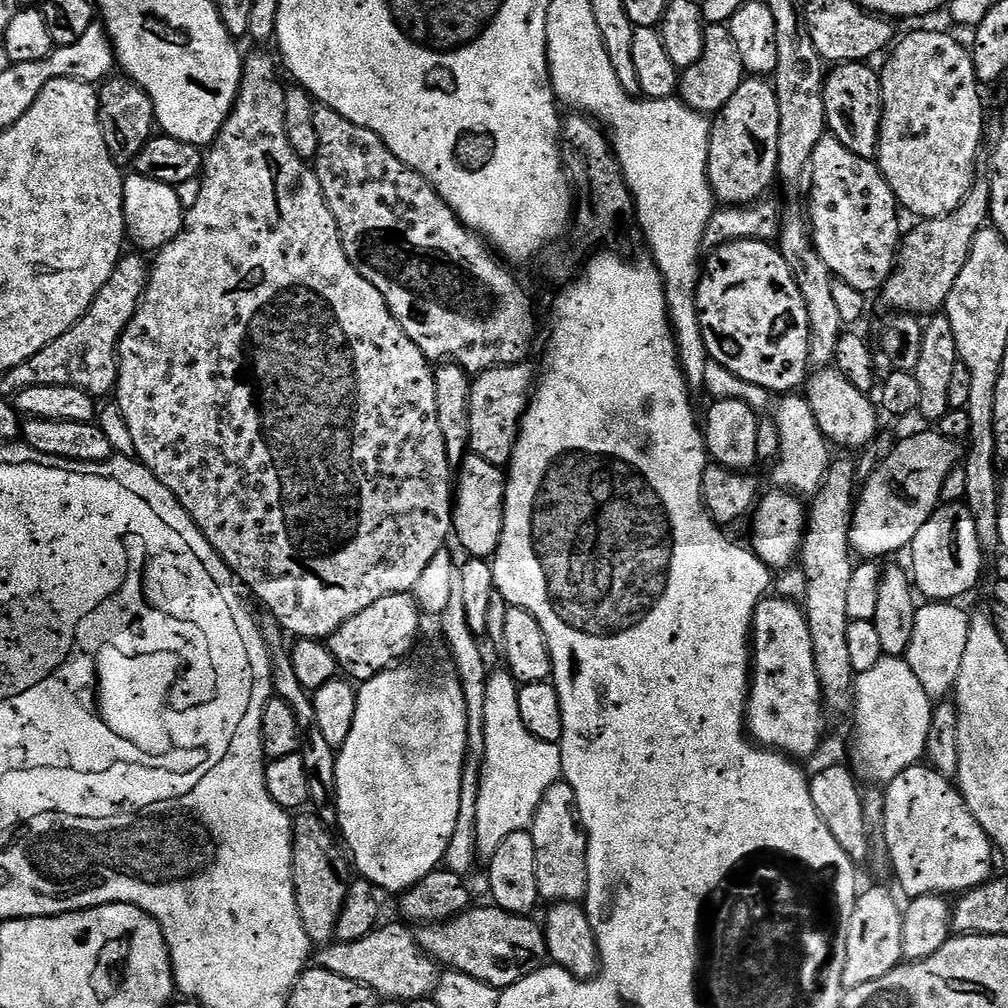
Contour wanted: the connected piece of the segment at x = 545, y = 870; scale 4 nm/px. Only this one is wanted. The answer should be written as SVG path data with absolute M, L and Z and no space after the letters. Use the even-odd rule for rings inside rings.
M567 782L550 786L538 806L530 829L538 862L538 890L541 901L575 904L588 889L588 838L580 826L574 790Z

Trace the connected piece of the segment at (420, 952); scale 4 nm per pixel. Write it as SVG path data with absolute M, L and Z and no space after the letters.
M385 923L375 932L366 934L366 938L358 938L354 942L342 940L325 944L315 953L315 963L330 970L330 974L342 974L342 978L350 978L371 988L377 997L384 1000L411 1002L431 997L442 975L441 965L425 954L417 933L411 932L407 923L399 923Z

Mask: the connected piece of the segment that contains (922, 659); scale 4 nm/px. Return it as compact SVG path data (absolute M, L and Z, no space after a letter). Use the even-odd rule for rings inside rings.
M924 602L917 607L914 614L914 634L910 638L910 646L906 659L910 670L914 670L914 678L922 682L922 690L940 702L944 696L953 691L958 678L958 666L962 666L962 650L966 631L966 612L956 602Z

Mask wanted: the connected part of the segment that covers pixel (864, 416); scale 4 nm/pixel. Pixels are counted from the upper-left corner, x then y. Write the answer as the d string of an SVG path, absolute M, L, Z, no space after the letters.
M835 366L817 367L806 381L807 388L808 405L814 410L814 416L825 440L833 445L841 444L844 448L862 450L874 439L881 427L880 420L876 417L877 405L871 395L858 390L858 386L853 386L846 374L842 374Z

